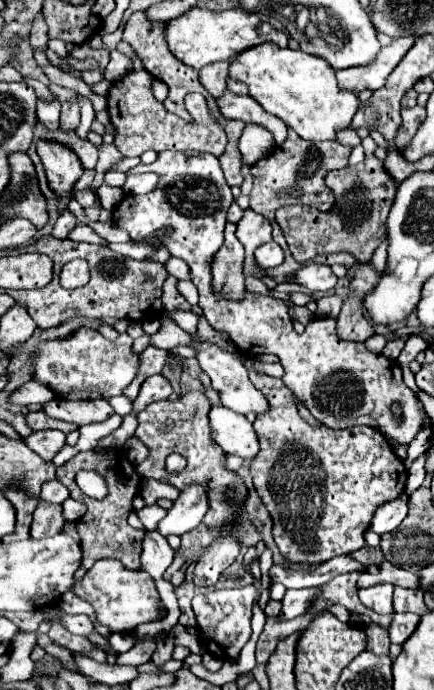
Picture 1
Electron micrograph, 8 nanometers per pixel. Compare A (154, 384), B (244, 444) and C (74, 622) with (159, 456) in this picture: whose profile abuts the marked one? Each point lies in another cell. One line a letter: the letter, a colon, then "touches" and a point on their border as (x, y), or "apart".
A: touches (149, 404)
B: touches (211, 436)
C: apart

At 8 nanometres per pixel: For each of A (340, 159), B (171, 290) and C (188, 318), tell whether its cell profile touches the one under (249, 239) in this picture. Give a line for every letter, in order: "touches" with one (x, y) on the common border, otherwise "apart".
A: touches (266, 218)
B: apart
C: apart

